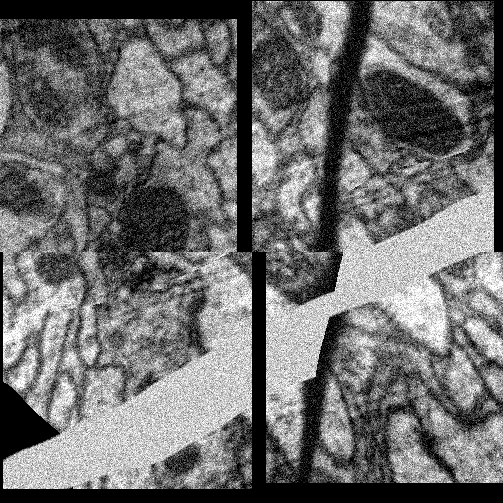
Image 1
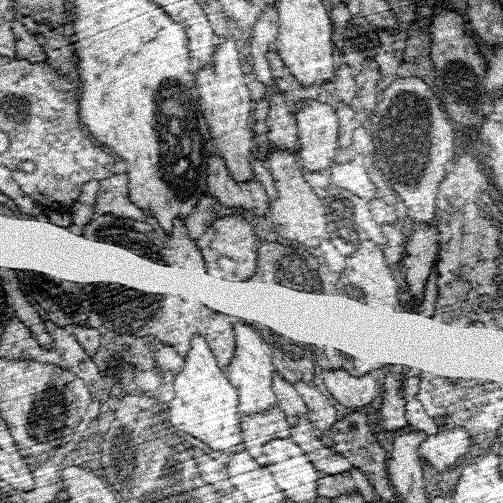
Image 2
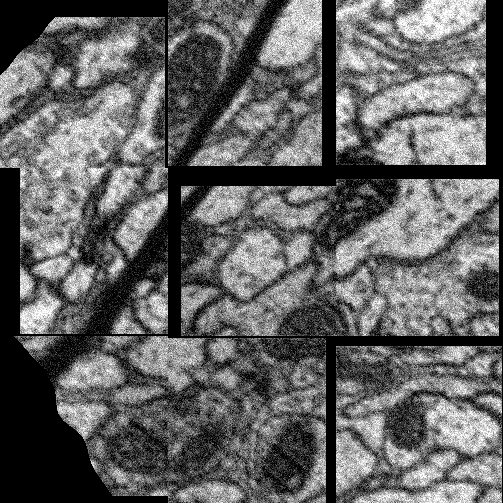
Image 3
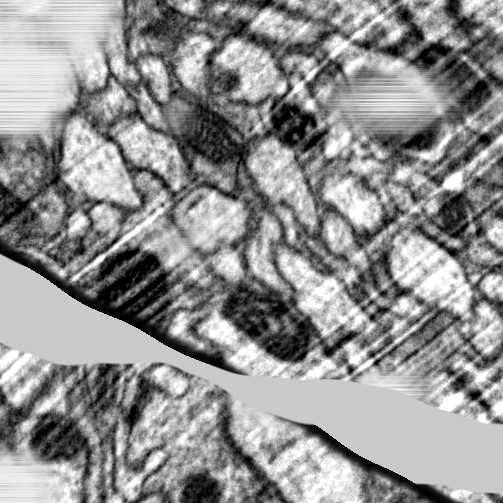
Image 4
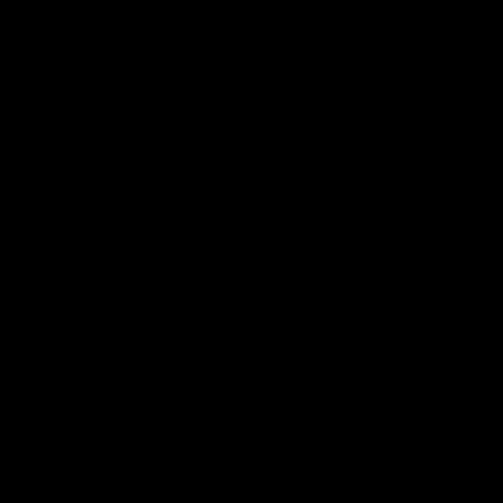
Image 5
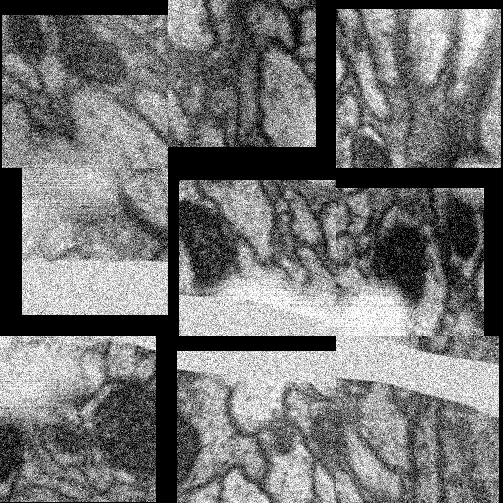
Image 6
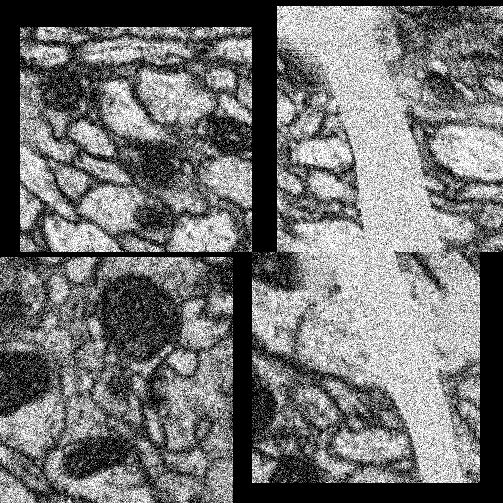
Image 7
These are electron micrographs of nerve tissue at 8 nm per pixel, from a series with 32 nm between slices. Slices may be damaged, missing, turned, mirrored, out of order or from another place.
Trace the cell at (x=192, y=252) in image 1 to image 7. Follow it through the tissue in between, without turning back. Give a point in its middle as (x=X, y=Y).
(x=196, y=330)

